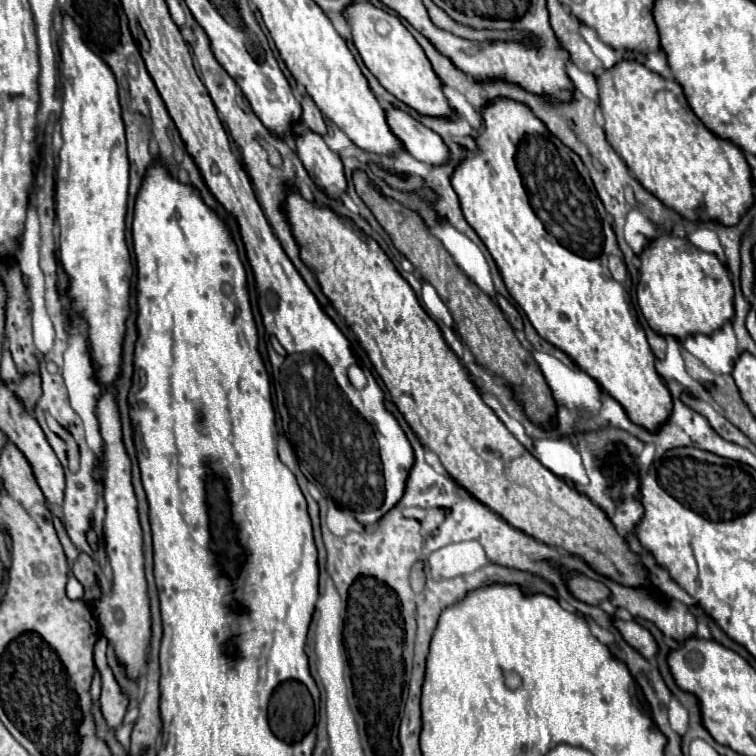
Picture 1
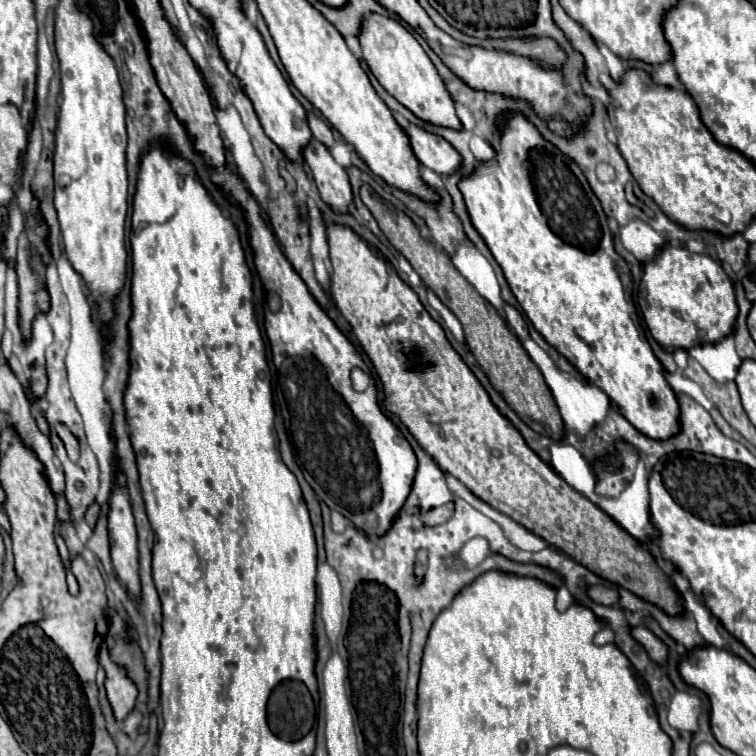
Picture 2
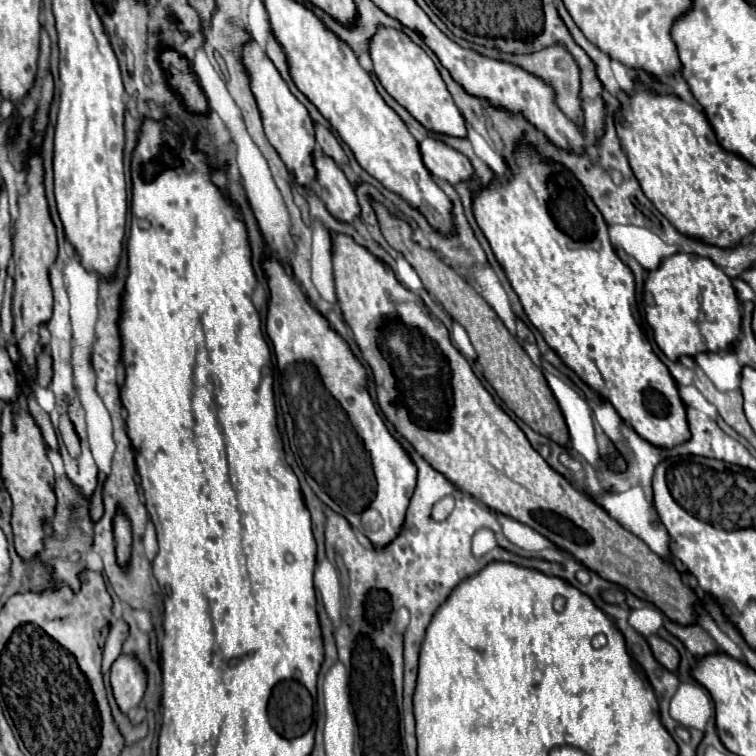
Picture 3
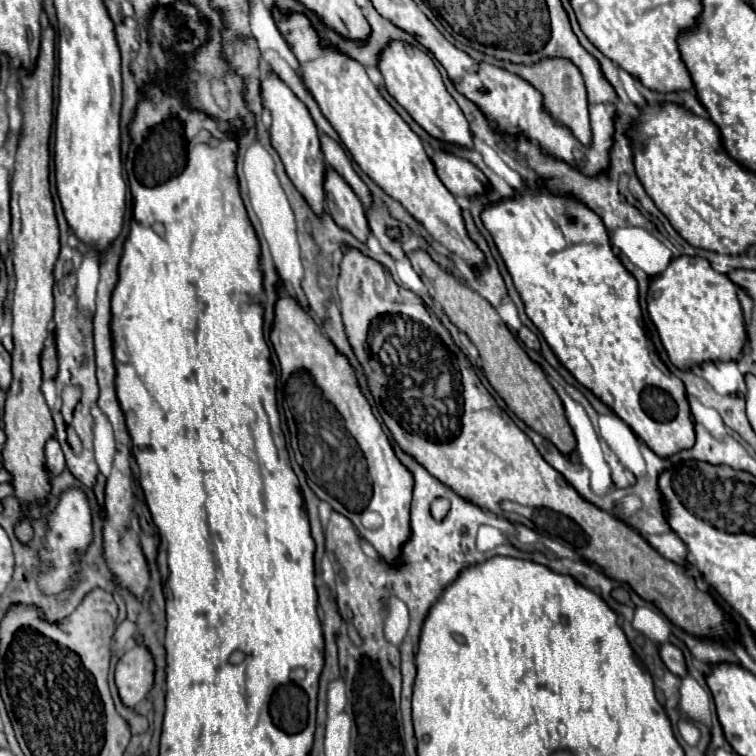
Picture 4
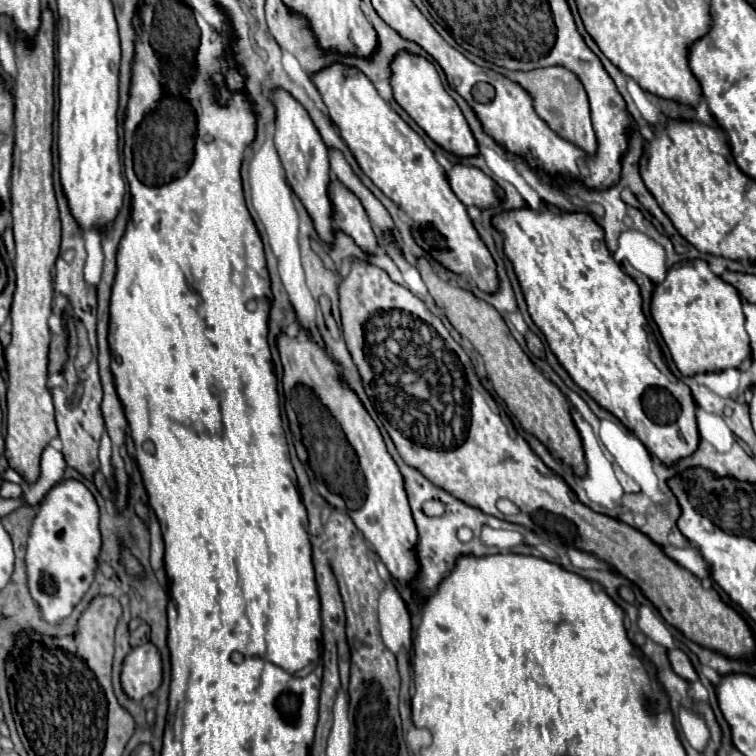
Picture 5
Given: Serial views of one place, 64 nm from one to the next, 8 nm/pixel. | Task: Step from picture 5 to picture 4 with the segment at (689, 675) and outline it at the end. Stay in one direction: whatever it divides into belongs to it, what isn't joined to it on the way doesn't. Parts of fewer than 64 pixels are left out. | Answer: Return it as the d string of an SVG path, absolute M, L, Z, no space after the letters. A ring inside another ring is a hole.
M670 642L658 644L658 648L660 648L660 658L664 660L666 668L676 676L686 676L686 664L684 664L682 652L676 646L672 646Z

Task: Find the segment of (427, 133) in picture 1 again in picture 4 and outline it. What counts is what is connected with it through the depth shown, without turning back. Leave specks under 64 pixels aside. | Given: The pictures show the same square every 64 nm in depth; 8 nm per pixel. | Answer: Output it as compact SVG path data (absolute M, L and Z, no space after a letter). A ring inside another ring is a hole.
M436 150L434 154L430 154L430 160L436 168L438 178L452 194L468 198L484 190L486 176L472 162L444 150Z

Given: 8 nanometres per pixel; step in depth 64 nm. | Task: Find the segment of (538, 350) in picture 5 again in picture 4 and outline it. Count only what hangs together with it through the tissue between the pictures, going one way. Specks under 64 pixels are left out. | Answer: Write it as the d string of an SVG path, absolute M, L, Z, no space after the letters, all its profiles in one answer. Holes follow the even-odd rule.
M522 326L522 328L518 330L518 338L524 342L526 348L532 348L532 350L536 350L536 352L540 350L540 342L538 342L538 338L536 338L526 326Z

